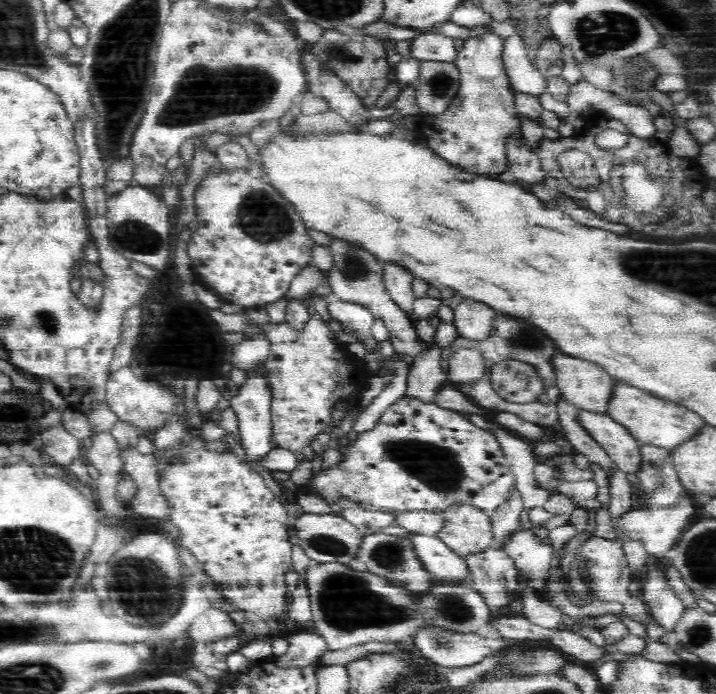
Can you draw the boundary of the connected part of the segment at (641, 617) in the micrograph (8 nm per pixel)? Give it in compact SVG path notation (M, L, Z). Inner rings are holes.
M592 537L580 549L578 558L582 557L587 561L588 576L592 579L592 589L585 595L591 602L595 598L604 601L615 601L624 606L624 614L628 615L634 622L640 622L646 627L648 640L664 641L669 638L670 630L662 626L659 620L655 620L651 615L651 608L642 600L641 595L632 594L630 582L632 570L629 568L628 561L620 546L620 540L611 541L600 537Z

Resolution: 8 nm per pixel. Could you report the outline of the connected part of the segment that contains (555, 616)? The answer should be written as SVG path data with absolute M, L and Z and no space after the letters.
M526 587L521 593L522 610L520 614L532 624L541 628L561 630L563 628L561 610L551 606L547 600L538 596L533 588Z

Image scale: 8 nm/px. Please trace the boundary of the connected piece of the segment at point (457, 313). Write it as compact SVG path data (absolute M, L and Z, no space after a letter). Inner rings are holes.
M463 298L453 313L453 323L457 326L459 336L476 340L482 340L490 334L496 316L492 306L474 298Z

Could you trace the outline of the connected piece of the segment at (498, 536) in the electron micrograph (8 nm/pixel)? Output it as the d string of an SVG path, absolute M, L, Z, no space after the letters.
M510 486L506 498L502 504L498 504L491 512L491 521L494 528L495 540L501 548L501 543L514 528L520 525L520 514L524 508L521 492L514 486Z

